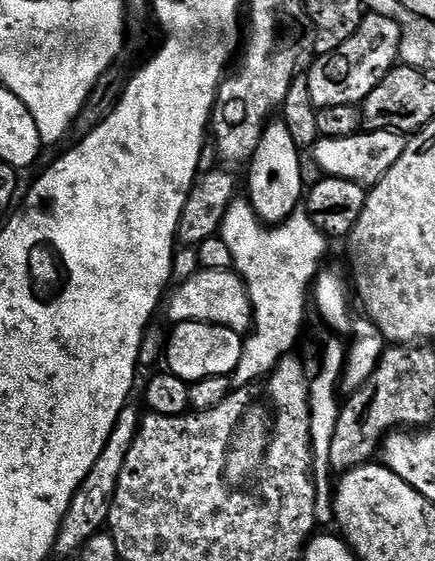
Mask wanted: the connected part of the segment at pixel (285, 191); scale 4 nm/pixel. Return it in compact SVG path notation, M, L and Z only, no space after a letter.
M281 119L271 120L270 124L262 131L262 138L256 147L253 157L248 162L250 168L250 178L247 179L246 185L250 188L248 200L254 213L261 221L269 226L281 225L282 222L289 219L293 213L299 212L300 202L304 197L304 185L302 189L302 157L298 144L288 135L288 127Z

